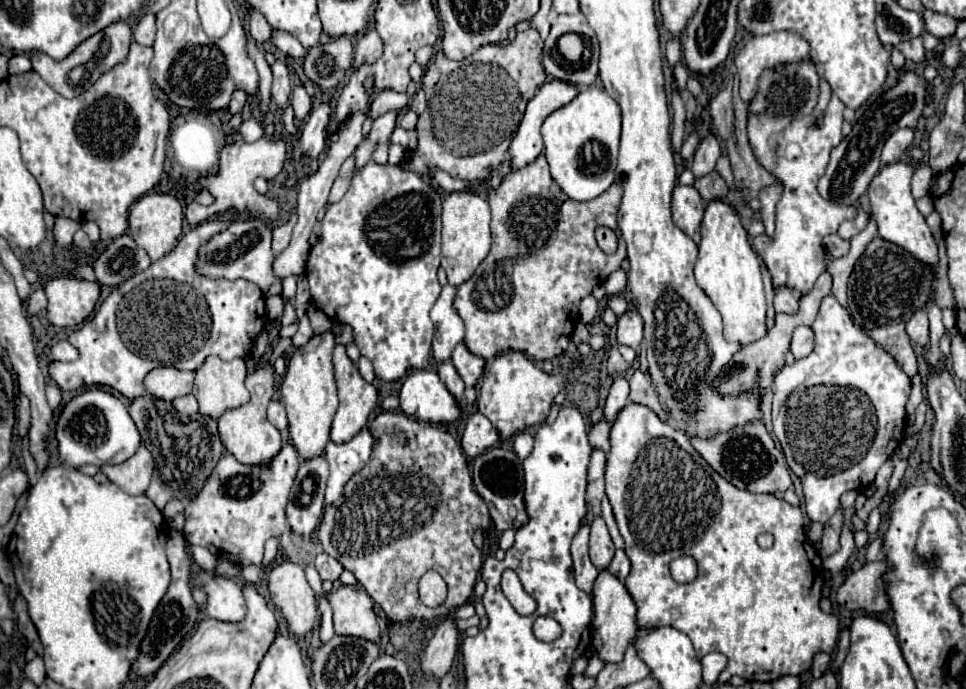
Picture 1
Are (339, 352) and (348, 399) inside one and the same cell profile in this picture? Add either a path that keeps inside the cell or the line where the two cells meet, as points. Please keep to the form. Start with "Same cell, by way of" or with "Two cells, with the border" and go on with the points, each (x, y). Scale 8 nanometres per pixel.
Same cell, by way of (341, 376)

